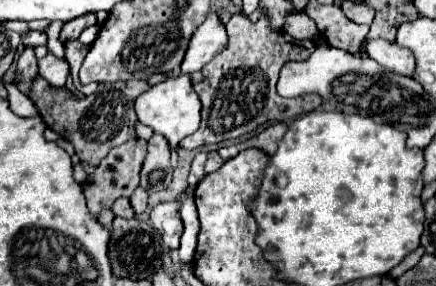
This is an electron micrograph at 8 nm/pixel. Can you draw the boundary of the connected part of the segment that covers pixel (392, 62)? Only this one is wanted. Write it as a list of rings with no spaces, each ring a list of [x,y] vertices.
[[[371,40],[367,44],[365,52],[373,60],[377,60],[385,70],[391,70],[401,76],[413,76],[413,72],[415,72],[413,54],[399,44],[391,44],[387,40]]]

